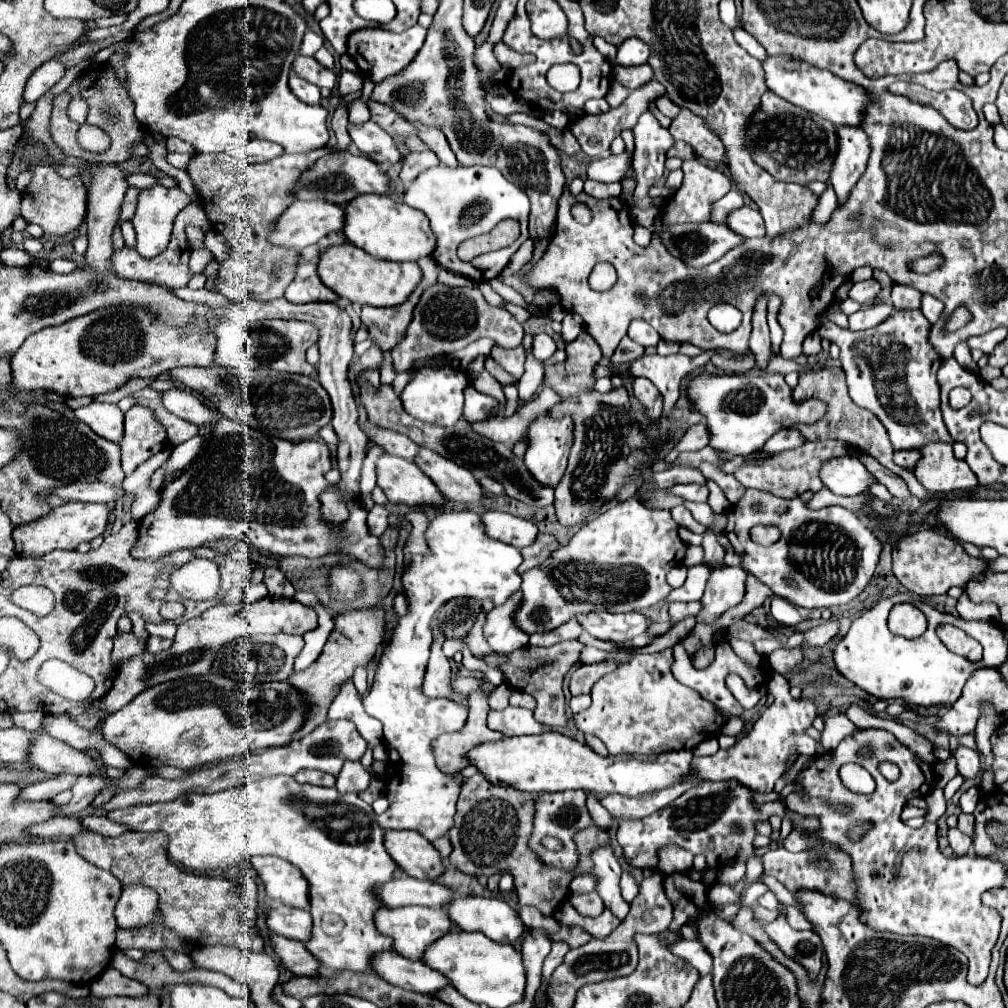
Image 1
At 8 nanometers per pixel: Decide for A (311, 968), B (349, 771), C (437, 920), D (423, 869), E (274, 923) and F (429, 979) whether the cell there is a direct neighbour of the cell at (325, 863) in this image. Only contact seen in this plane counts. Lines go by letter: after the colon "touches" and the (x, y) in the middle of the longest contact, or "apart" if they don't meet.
A: touches (313, 955)
B: touches (344, 793)
C: touches (380, 931)
D: touches (390, 854)
E: touches (311, 925)
F: touches (375, 954)

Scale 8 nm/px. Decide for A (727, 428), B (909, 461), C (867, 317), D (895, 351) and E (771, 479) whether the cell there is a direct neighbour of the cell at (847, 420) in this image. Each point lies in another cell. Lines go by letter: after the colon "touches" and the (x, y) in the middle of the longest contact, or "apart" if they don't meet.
A: touches (809, 398)
B: touches (899, 465)
C: apart
D: touches (865, 408)
E: touches (845, 441)

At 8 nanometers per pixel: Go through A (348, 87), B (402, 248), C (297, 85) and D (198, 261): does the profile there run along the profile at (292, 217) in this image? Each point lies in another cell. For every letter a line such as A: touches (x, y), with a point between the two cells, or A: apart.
A: apart
B: touches (343, 218)
C: apart
D: apart

